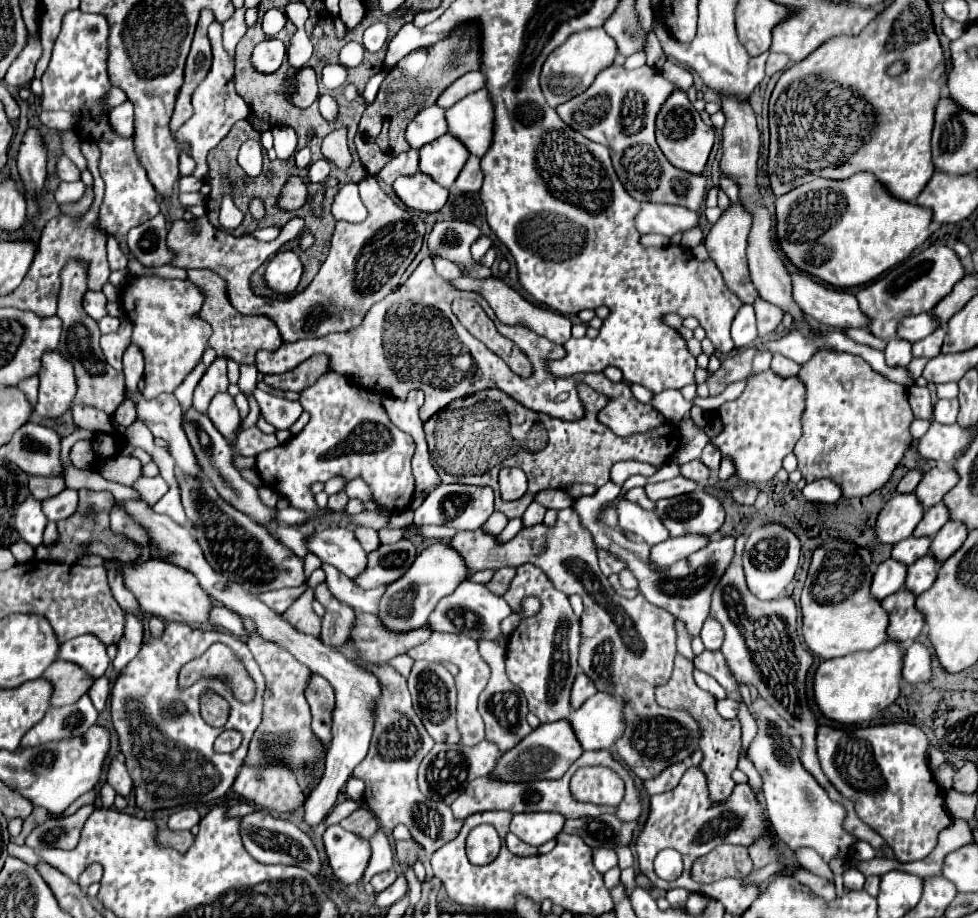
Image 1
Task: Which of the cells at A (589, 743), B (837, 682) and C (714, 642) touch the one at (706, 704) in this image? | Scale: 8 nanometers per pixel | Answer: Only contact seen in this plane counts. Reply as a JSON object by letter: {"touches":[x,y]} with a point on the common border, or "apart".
{"A":"apart","B":"apart","C":"apart"}

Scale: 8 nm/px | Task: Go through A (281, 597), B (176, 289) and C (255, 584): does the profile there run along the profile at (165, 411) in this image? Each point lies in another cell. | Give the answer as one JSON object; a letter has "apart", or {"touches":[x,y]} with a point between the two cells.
{"A":"apart","B":{"touches":[155,397]},"C":{"touches":[194,477]}}

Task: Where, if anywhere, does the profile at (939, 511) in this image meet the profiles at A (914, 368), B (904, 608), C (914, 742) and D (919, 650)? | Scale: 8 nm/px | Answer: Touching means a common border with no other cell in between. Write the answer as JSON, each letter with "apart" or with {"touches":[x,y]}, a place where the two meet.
{"A":"apart","B":"apart","C":"apart","D":"apart"}

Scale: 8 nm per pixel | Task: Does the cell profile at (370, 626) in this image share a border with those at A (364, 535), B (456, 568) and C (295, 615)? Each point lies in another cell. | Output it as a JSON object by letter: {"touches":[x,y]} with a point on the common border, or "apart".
{"A":"apart","B":{"touches":[396,631]},"C":"apart"}

